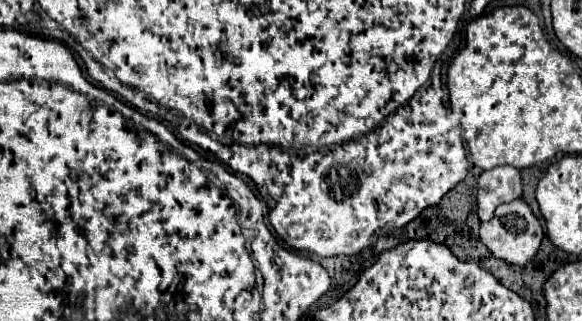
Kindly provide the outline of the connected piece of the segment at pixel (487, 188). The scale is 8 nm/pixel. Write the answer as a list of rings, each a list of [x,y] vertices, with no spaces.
[[[498,166],[498,168],[486,170],[478,176],[476,184],[478,184],[476,214],[482,222],[486,222],[494,216],[496,206],[500,206],[504,202],[512,202],[522,196],[520,172],[512,166]]]

